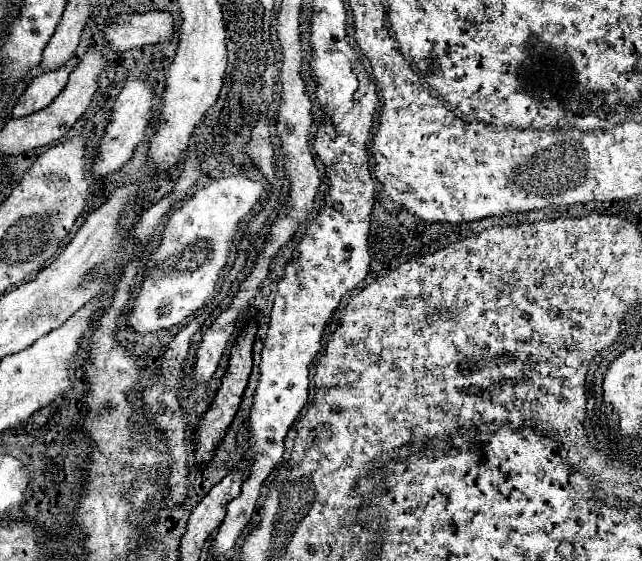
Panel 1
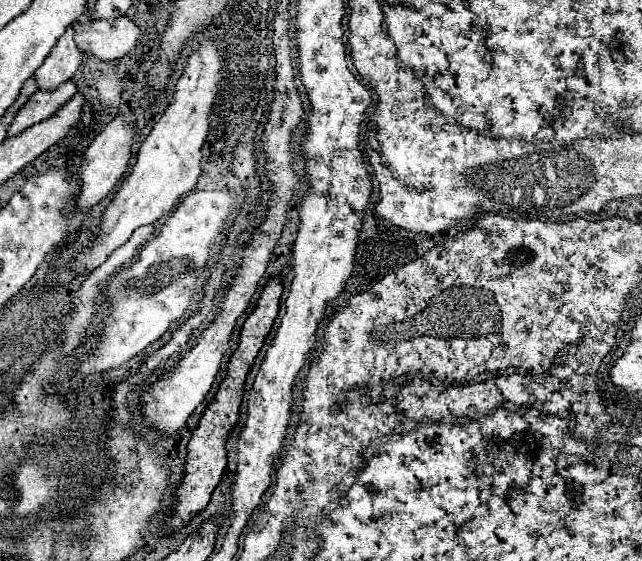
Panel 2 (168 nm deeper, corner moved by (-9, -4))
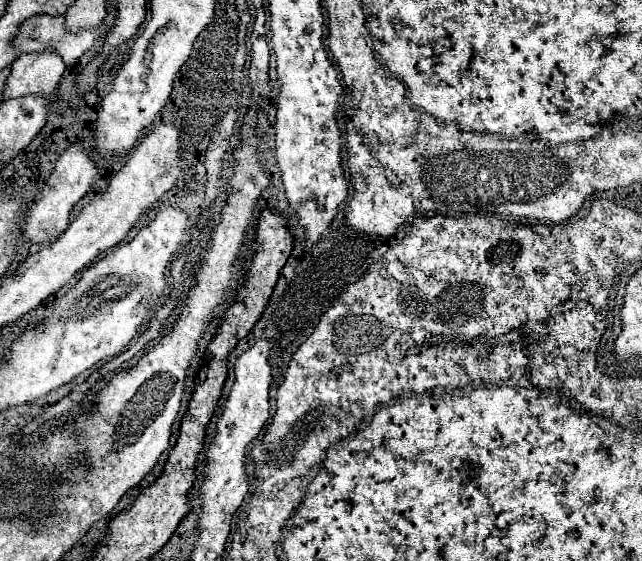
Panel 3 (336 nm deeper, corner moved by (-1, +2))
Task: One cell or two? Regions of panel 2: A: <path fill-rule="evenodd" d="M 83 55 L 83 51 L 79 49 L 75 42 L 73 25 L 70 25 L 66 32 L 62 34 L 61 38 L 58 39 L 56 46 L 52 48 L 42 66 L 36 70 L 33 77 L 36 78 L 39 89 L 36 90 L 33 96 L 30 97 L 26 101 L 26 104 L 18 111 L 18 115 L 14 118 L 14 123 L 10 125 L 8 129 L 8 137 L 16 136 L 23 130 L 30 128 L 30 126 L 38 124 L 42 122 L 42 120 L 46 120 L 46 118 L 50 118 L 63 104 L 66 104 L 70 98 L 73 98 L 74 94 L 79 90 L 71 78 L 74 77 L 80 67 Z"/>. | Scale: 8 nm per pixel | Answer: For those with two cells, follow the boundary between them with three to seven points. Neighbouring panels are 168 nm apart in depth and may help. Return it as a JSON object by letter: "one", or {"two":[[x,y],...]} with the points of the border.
{"A":{"two":[[70,79],[51,89],[39,89]]}}

